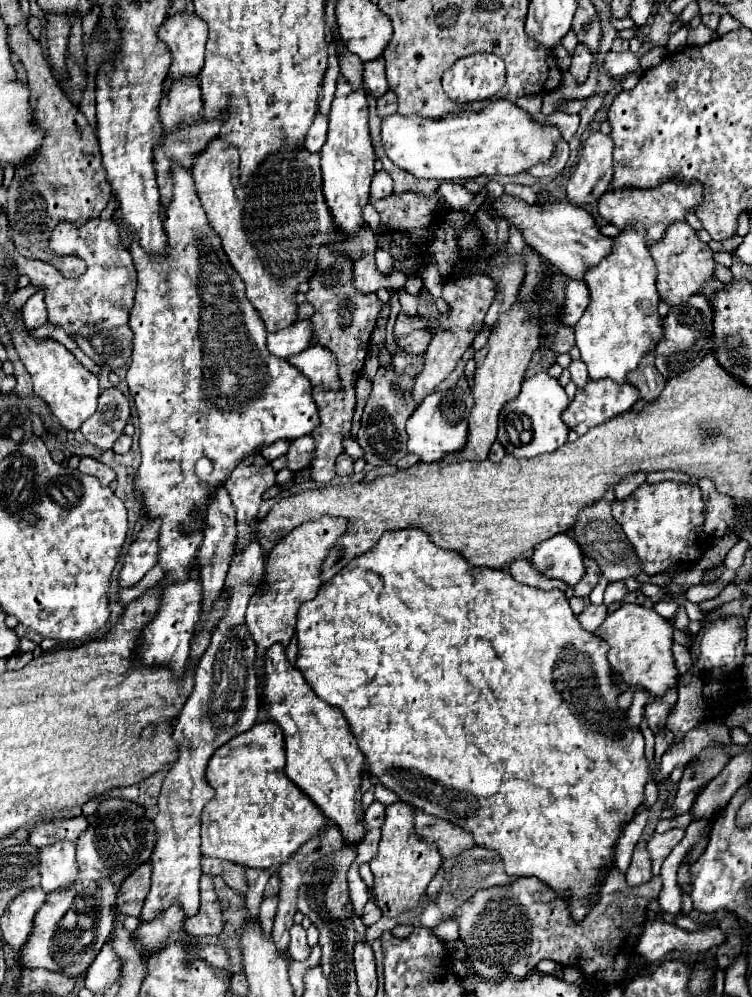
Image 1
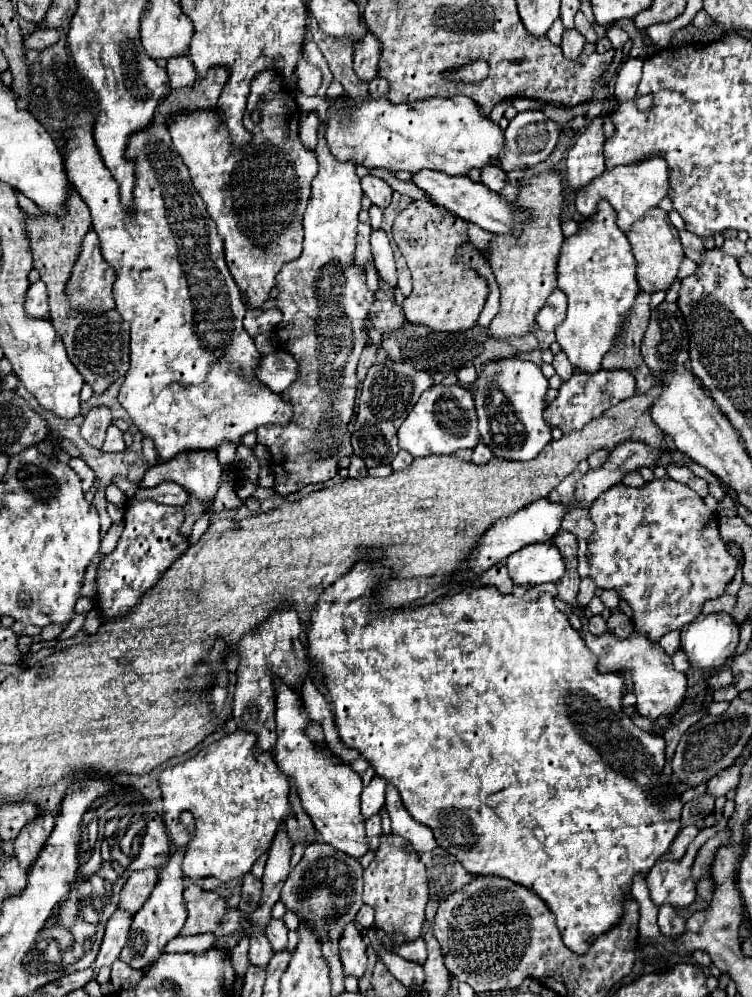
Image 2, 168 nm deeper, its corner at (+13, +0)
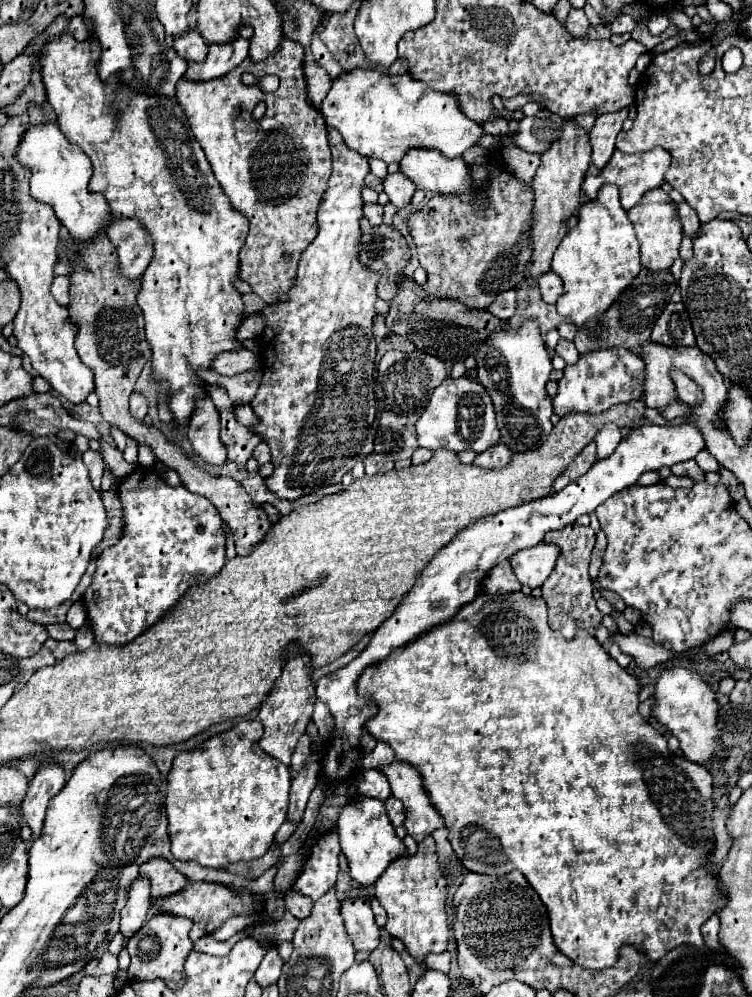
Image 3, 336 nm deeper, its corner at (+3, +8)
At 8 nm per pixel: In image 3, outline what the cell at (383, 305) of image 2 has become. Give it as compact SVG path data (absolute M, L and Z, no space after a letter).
M362 224L360 254L358 260L362 266L380 274L378 278L378 296L386 302L396 296L396 276L404 272L410 262L410 248L404 236L388 224L372 226Z

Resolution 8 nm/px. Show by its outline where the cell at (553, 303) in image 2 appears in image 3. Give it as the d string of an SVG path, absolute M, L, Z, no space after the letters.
M548 270L546 274L542 274L542 276L538 278L538 286L540 286L542 298L544 298L548 304L556 304L560 292L564 290L560 276L558 276L556 272L552 272L552 270Z

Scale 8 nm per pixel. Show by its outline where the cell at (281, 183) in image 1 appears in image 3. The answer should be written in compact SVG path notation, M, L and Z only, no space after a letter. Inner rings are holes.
M282 40L280 48L272 56L268 56L268 60L252 62L250 58L246 58L232 72L220 76L220 80L194 84L192 80L180 78L176 84L176 98L184 108L190 120L190 128L196 140L202 144L218 182L222 184L234 208L250 218L250 232L244 248L240 250L238 278L250 284L252 292L258 294L266 304L278 304L280 294L288 292L296 284L298 260L318 234L316 212L328 188L328 176L332 174L326 122L322 114L308 104L302 56L304 48L300 44L292 40ZM244 72L250 72L256 80L268 74L276 74L280 78L280 88L274 94L266 94L258 88L258 84L244 86L240 80ZM260 102L266 104L266 114L262 120L254 120L252 112ZM284 252L290 252L290 260L284 260Z

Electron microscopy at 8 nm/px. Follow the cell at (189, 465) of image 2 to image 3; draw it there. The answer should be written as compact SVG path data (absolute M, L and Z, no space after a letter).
M208 396L196 400L196 408L190 416L188 438L196 454L212 466L220 466L226 462L226 448L220 442L218 432L220 432L220 420L212 400Z

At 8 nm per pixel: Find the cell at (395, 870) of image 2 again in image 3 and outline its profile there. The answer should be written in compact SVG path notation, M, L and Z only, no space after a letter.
M428 836L418 844L418 852L414 856L400 858L392 862L386 872L374 884L374 896L388 912L386 932L392 938L400 938L412 958L424 964L428 954L440 954L448 950L450 928L446 916L446 902L448 902L448 886L450 882L440 868L436 856L434 838Z

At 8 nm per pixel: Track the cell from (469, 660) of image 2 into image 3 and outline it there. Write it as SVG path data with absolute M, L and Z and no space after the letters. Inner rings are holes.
M522 592L502 598L478 594L472 604L460 608L454 620L442 624L442 628L434 628L406 648L392 652L392 656L388 656L382 664L366 668L358 680L358 692L360 696L374 696L380 706L380 712L366 724L366 730L374 738L390 744L398 760L410 762L422 774L424 788L436 810L444 816L446 828L450 830L448 840L464 868L490 876L504 876L512 870L520 870L548 910L554 944L560 952L572 958L574 964L590 970L608 968L618 960L624 944L642 950L650 962L658 962L666 952L680 944L691 944L697 948L705 946L700 926L726 906L726 894L714 878L714 868L708 862L714 850L712 774L668 750L668 740L638 712L638 680L620 668L590 632L578 632L574 640L562 638L548 626L548 606L542 598L524 596ZM502 626L518 626L518 634L510 634ZM504 650L518 650L526 654L508 654Z

